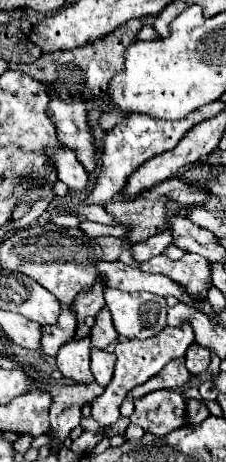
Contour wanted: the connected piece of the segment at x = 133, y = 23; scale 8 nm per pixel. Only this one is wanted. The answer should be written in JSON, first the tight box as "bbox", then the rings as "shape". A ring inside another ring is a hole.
{"bbox":[17,19,143,133],"shape":[[[131,19],[125,25],[117,27],[117,31],[105,35],[103,39],[99,39],[95,43],[87,43],[87,45],[77,47],[77,49],[67,49],[67,51],[55,51],[55,53],[41,55],[31,65],[17,65],[17,69],[27,73],[27,75],[31,75],[33,79],[37,79],[41,83],[51,85],[55,95],[59,99],[63,99],[65,103],[97,99],[99,101],[99,125],[107,133],[127,117],[127,115],[123,115],[123,111],[115,109],[115,105],[109,101],[107,87],[109,87],[111,79],[117,73],[123,71],[123,67],[125,67],[125,63],[123,63],[125,61],[125,51],[127,51],[127,47],[131,43],[137,41],[137,33],[141,31],[141,27],[143,27],[141,19]],[[87,77],[89,77],[89,85],[87,85]]]}

